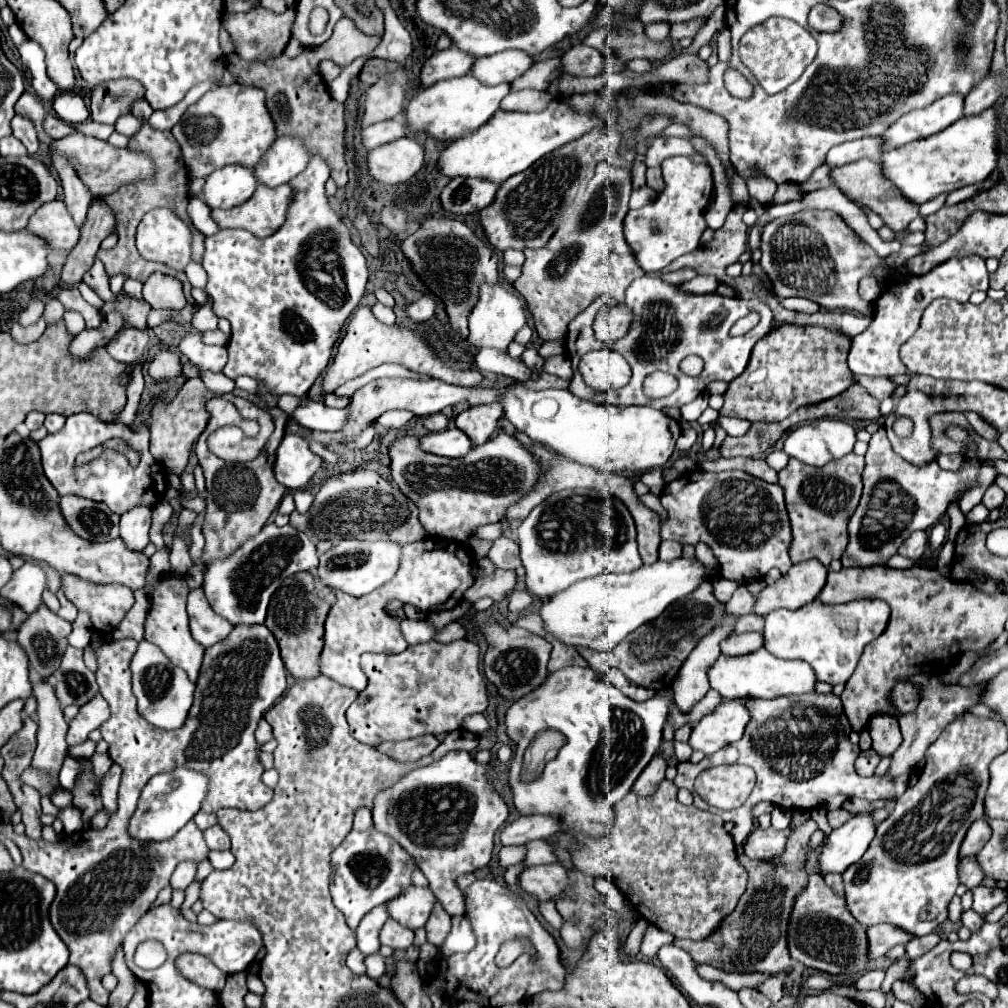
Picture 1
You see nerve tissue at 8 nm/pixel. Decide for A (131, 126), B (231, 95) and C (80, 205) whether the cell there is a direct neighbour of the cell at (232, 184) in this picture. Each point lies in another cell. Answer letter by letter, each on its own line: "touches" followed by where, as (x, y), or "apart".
A: apart
B: touches (229, 164)
C: apart

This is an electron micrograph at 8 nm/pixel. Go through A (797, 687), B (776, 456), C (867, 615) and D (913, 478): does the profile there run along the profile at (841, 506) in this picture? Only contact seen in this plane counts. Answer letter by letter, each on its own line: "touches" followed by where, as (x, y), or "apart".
A: apart
B: touches (785, 465)
C: apart
D: touches (856, 508)

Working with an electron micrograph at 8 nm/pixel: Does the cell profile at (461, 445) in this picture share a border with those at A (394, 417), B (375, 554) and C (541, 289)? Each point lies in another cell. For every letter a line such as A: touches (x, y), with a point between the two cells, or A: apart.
A: apart
B: apart
C: apart

